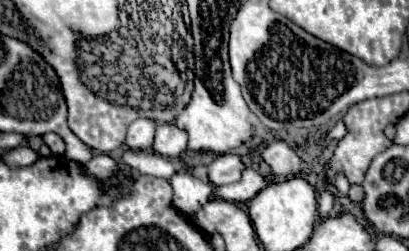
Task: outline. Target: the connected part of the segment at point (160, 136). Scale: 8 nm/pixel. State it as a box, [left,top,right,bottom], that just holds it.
[153,123,187,157]

